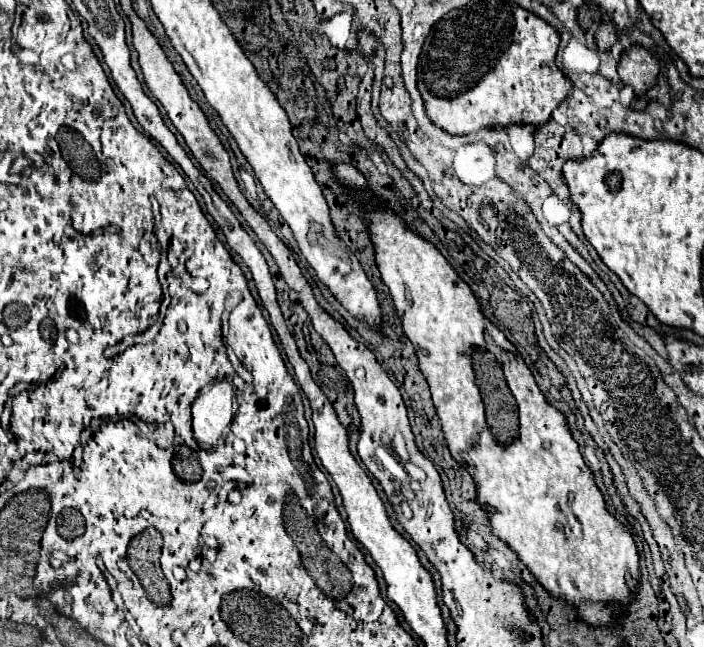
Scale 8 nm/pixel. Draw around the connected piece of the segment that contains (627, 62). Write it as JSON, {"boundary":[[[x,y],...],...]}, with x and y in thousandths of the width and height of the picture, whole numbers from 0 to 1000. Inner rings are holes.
{"boundary":[[[899,68],[891,77],[885,77],[876,111],[885,130],[899,133],[902,145],[913,148],[922,139],[922,133],[928,133],[933,124],[936,96],[919,74]]]}

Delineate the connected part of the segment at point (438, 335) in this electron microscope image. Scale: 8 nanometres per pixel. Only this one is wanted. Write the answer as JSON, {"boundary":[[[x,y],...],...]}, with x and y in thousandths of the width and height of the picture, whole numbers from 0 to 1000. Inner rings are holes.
{"boundary":[[[490,250],[470,253],[473,275],[490,291],[493,303],[510,315],[516,328],[516,340],[521,346],[521,359],[533,386],[533,408],[541,423],[544,439],[553,445],[561,479],[570,482],[570,501],[575,519],[589,535],[595,566],[601,581],[609,590],[615,624],[621,643],[626,649],[626,662],[643,708],[669,730],[678,745],[680,779],[695,791],[697,810],[703,825],[717,835],[743,872],[754,881],[754,887],[788,921],[803,924],[805,930],[820,940],[822,952],[831,955],[837,964],[871,964],[874,952],[865,930],[893,930],[893,915],[905,909],[908,890],[908,856],[899,838],[896,819],[882,810],[862,785],[854,757],[845,748],[842,730],[834,723],[822,686],[814,680],[811,665],[805,658],[805,646],[800,637],[786,631],[774,612],[768,609],[754,572],[737,550],[734,538],[717,522],[717,516],[686,488],[683,473],[669,451],[669,445],[655,430],[641,430],[641,408],[632,396],[601,365],[581,355],[558,325],[544,321],[527,300],[518,272],[501,257]],[[683,535],[692,538],[703,553],[712,560],[717,587],[734,618],[737,637],[737,662],[734,674],[726,686],[712,689],[703,674],[695,668],[689,640],[686,640],[686,618],[680,600],[675,594],[675,575],[669,566],[669,538]]]}

